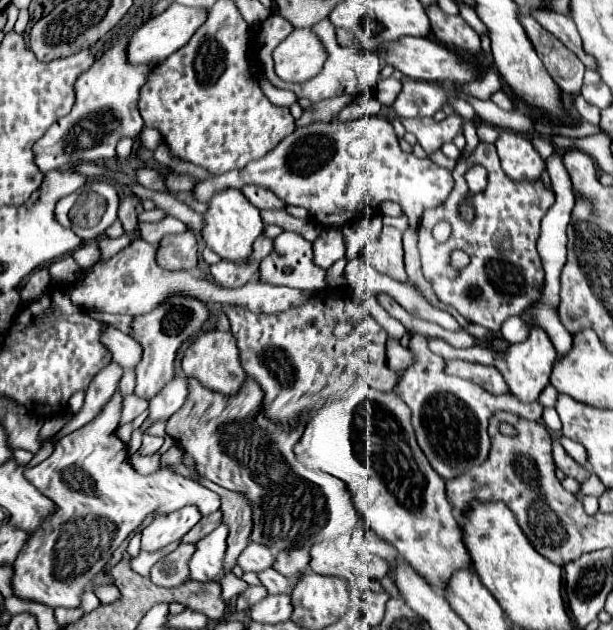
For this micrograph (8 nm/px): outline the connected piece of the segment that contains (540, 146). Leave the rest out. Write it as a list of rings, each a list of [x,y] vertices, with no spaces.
[[[530,139],[532,141],[532,145],[534,145],[534,149],[542,155],[542,159],[548,159],[550,155],[552,155],[552,151],[554,151],[554,147],[552,147],[552,143],[548,143],[546,139]]]

